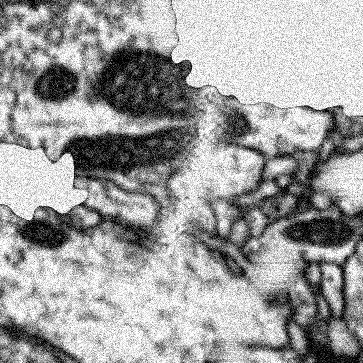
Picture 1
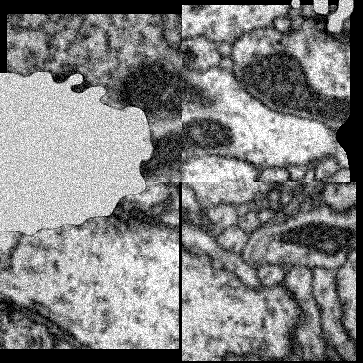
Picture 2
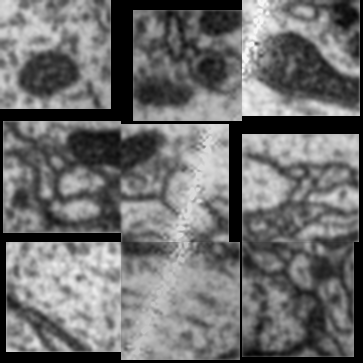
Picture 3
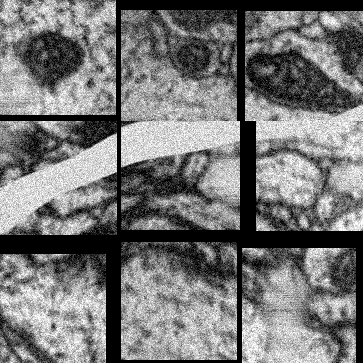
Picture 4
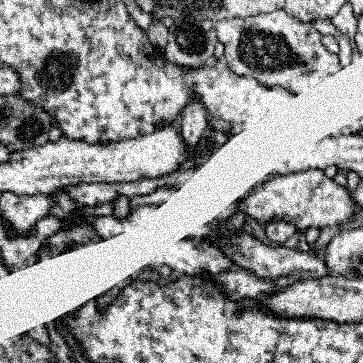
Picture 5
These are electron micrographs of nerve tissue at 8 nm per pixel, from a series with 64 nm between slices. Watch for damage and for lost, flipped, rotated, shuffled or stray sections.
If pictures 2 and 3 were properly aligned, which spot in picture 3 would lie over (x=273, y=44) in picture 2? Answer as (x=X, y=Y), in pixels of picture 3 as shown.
(x=283, y=25)

